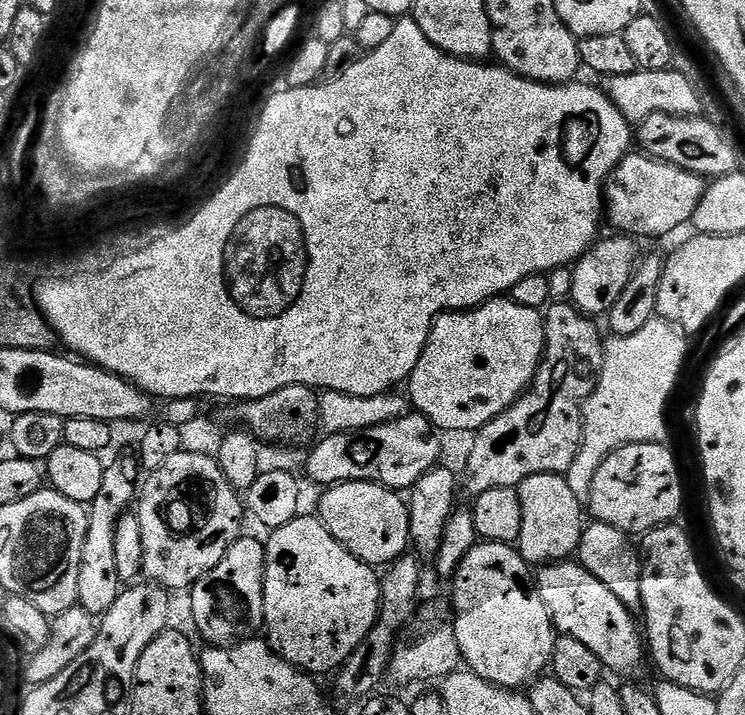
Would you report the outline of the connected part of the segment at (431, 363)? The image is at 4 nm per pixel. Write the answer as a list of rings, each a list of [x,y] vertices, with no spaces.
[[[497,298],[487,300],[484,304],[480,304],[477,308],[470,308],[458,312],[445,312],[439,316],[432,324],[432,333],[428,336],[426,346],[420,355],[420,361],[416,363],[416,368],[412,371],[412,375],[406,381],[407,395],[410,397],[412,404],[417,413],[430,421],[432,427],[444,432],[468,432],[467,434],[475,434],[480,429],[486,427],[494,418],[498,418],[498,414],[502,414],[515,400],[520,399],[525,392],[528,391],[529,384],[536,378],[536,372],[540,369],[540,360],[544,356],[544,316],[537,309],[530,306],[518,306],[518,302],[514,302],[511,298]]]

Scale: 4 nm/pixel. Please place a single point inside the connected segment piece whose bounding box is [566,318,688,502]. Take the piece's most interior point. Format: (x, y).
(640, 371)

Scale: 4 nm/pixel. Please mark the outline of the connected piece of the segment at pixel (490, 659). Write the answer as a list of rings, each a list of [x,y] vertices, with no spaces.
[[[477,542],[466,558],[462,558],[452,582],[450,603],[456,614],[456,637],[463,663],[470,671],[486,682],[509,690],[527,689],[541,679],[552,663],[558,633],[536,588],[533,569],[520,557],[519,551],[510,544]]]

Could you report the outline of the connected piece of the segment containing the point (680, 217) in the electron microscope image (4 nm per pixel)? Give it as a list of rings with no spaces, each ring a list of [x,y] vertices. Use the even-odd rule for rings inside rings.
[[[639,155],[625,156],[622,163],[608,175],[608,182],[604,186],[607,219],[609,216],[624,234],[641,232],[644,236],[668,236],[675,228],[682,227],[684,223],[687,225],[698,210],[698,202],[702,202],[704,197],[705,177],[682,170],[673,164],[667,164],[665,160],[656,160],[653,156]]]

